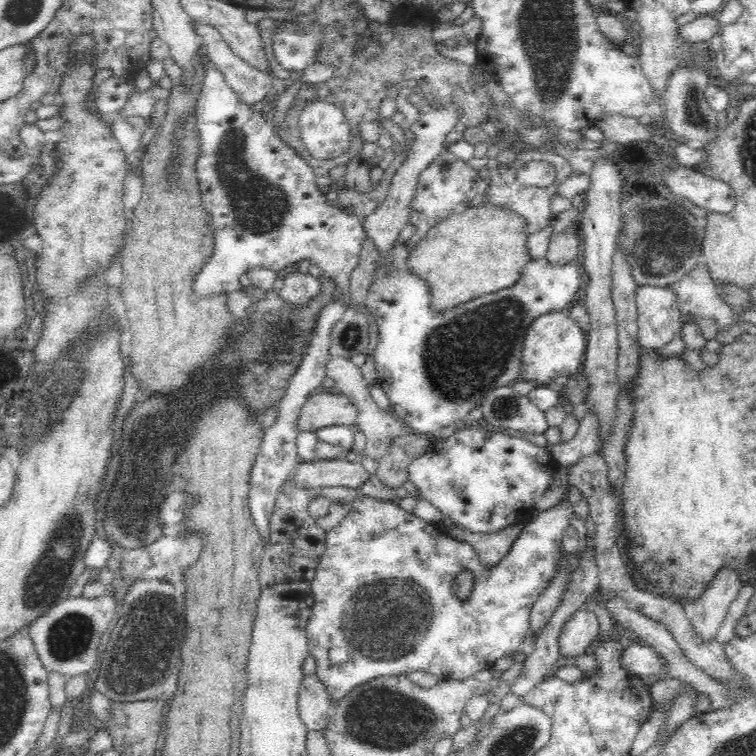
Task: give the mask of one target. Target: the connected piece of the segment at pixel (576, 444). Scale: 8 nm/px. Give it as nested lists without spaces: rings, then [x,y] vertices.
[[[590,409],[586,411],[577,433],[570,440],[560,444],[546,444],[546,447],[561,466],[567,467],[581,456],[600,450],[602,442],[600,432],[602,432],[600,415],[594,409]]]

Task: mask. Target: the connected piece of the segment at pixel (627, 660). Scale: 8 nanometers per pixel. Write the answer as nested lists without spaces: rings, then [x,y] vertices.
[[[631,643],[623,648],[621,654],[622,668],[626,669],[631,676],[639,678],[650,675],[660,676],[663,670],[663,661],[650,645]]]

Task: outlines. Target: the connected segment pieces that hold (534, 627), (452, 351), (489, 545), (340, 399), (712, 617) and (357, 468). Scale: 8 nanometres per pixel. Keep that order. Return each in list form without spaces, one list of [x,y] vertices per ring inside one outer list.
[[[567,556],[560,562],[560,572],[556,574],[556,578],[550,582],[550,586],[542,592],[536,604],[532,607],[529,616],[528,633],[536,637],[536,634],[550,622],[550,618],[554,616],[556,608],[562,602],[562,596],[566,592],[568,582],[568,568],[566,568]]]
[[[464,159],[454,163],[438,164],[431,160],[417,176],[413,186],[413,197],[407,210],[407,221],[393,240],[394,246],[388,254],[376,258],[374,274],[370,278],[370,290],[366,294],[366,307],[378,325],[378,340],[374,350],[377,384],[390,400],[394,416],[400,418],[406,431],[429,434],[440,428],[454,425],[468,413],[480,406],[481,401],[494,388],[513,385],[519,380],[519,364],[523,351],[523,336],[530,324],[548,312],[567,311],[576,298],[581,282],[586,281],[585,266],[574,260],[566,264],[553,264],[546,256],[530,260],[523,274],[514,286],[498,290],[448,308],[435,310],[432,305],[433,289],[428,280],[410,269],[409,259],[413,250],[417,250],[426,238],[430,228],[444,220],[449,214],[465,208],[472,200],[484,198],[490,190],[490,179],[482,178],[480,172],[466,164]]]
[[[455,523],[450,524],[448,535],[470,544],[478,553],[480,562],[488,568],[497,566],[500,560],[504,559],[504,556],[511,550],[514,541],[519,538],[522,529],[522,525],[514,525],[494,535],[482,535],[466,531]]]
[[[322,391],[321,394],[310,395],[302,406],[298,418],[298,432],[318,430],[334,425],[354,426],[358,408],[350,402],[350,398],[341,392]]]
[[[722,572],[710,582],[710,588],[692,604],[690,624],[701,642],[714,641],[728,609],[742,588],[735,572]]]
[[[312,459],[299,463],[296,474],[292,476],[294,483],[304,483],[306,487],[346,486],[360,490],[366,482],[370,482],[370,472],[367,472],[362,462],[344,459]]]

